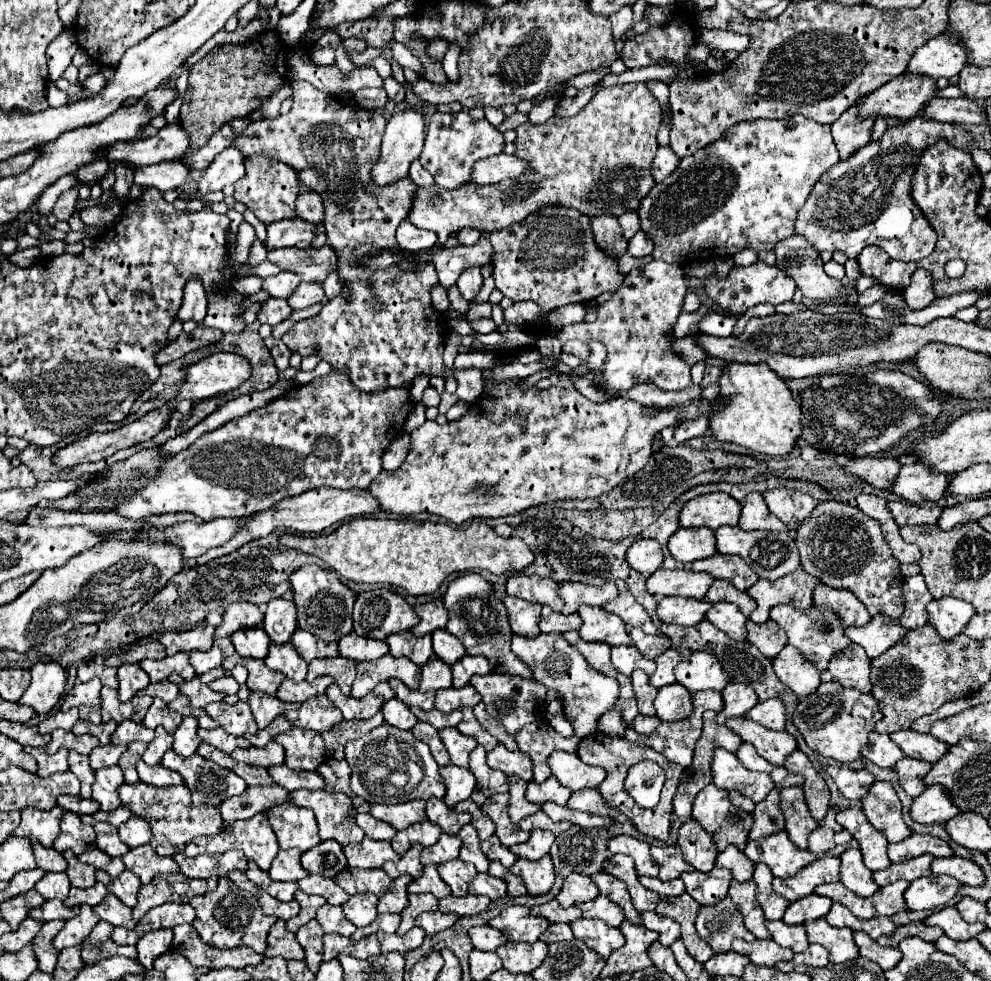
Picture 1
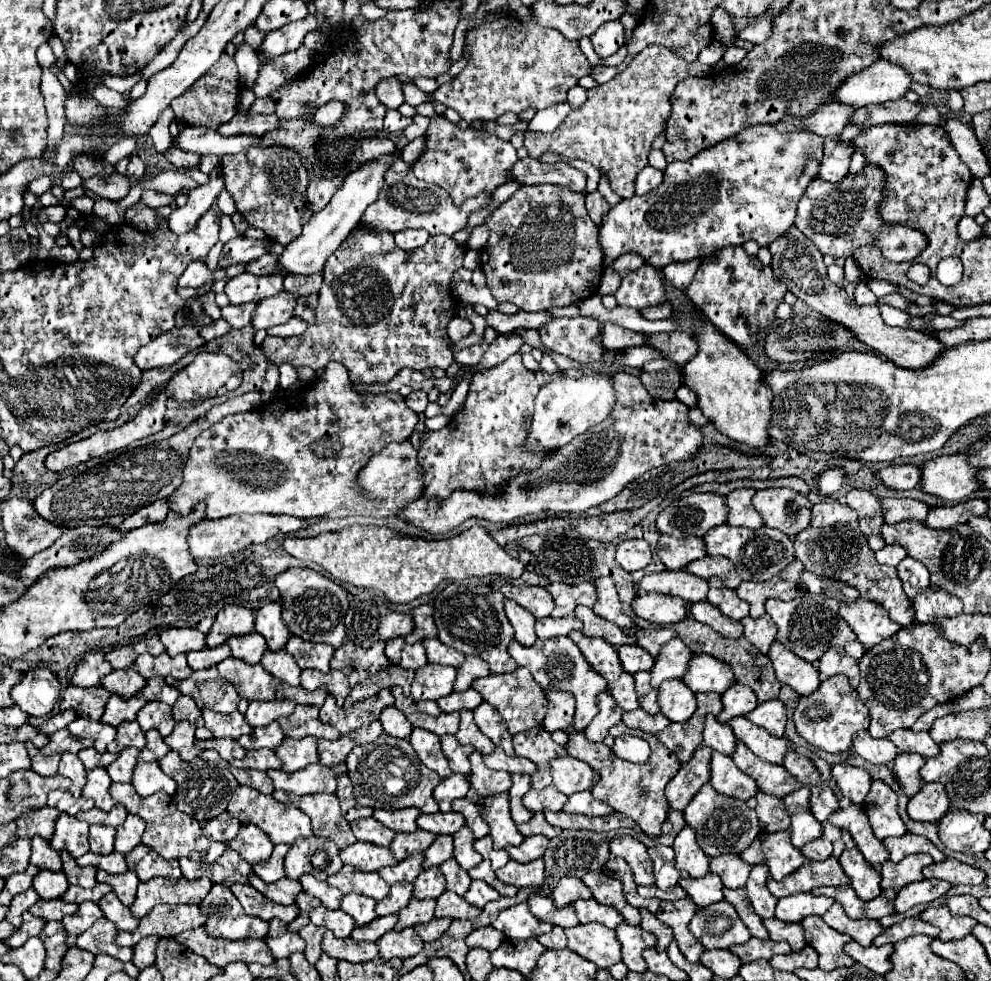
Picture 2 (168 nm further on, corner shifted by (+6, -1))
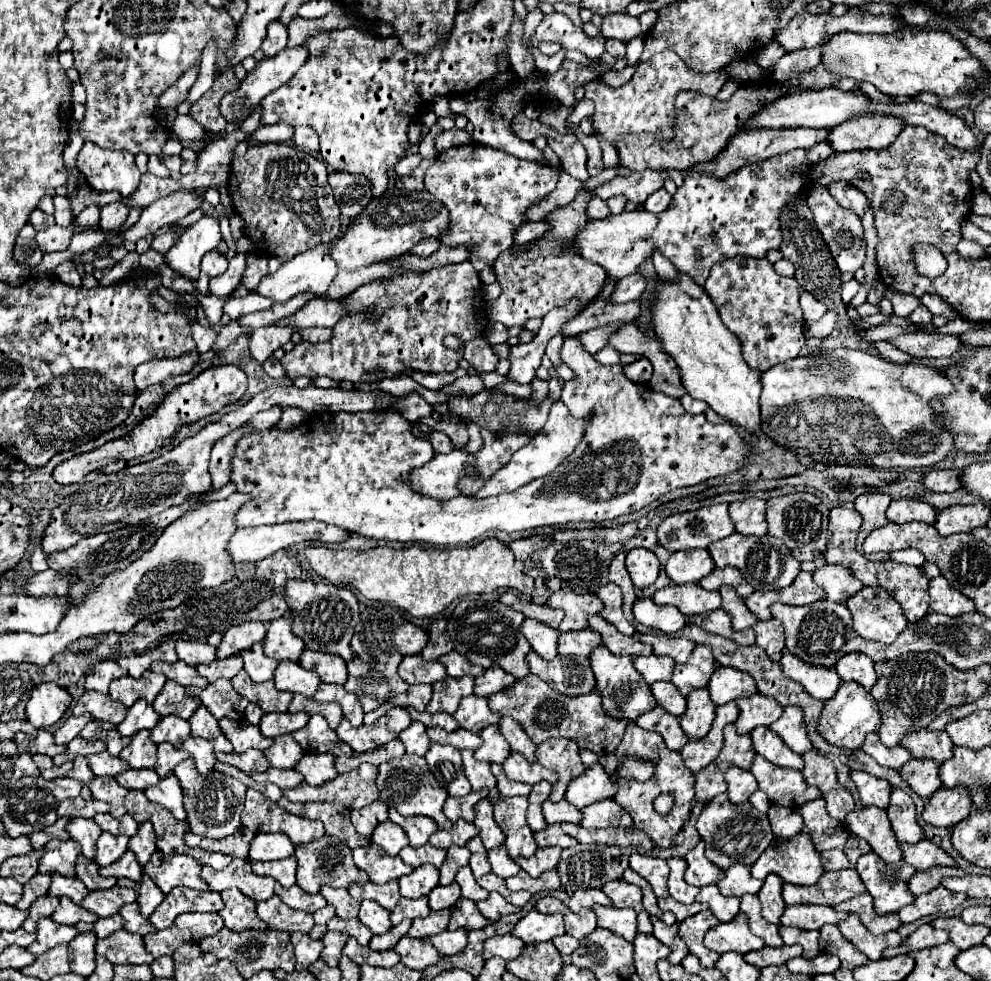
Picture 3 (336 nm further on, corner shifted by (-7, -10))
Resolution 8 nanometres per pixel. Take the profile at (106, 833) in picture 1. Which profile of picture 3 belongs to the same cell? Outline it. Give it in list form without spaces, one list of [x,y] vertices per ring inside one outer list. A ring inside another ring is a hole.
[[[102,832],[98,838],[98,852],[96,852],[96,864],[98,866],[108,866],[116,862],[128,846],[128,836],[114,836],[108,832]]]

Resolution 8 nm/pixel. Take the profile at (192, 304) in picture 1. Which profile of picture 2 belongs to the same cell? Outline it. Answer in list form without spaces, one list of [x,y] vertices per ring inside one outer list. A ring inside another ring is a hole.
[[[191,261],[191,265],[179,277],[179,285],[181,287],[195,287],[195,289],[199,289],[205,283],[209,283],[209,279],[217,281],[225,276],[226,269],[219,269],[213,273],[213,271],[209,271],[209,267],[207,267],[205,261]]]

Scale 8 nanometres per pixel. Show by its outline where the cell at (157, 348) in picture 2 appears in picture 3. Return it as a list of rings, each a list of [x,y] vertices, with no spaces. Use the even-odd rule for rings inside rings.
[[[196,350],[192,352],[184,352],[176,358],[162,358],[162,360],[150,360],[144,362],[136,368],[136,388],[144,390],[152,384],[160,384],[170,376],[178,376],[178,374],[186,374],[190,372],[196,364],[200,362],[200,354]]]

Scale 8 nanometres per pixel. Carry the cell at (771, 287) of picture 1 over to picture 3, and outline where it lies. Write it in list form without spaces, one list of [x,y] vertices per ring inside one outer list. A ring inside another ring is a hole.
[[[734,256],[724,258],[724,262],[716,262],[704,290],[718,308],[726,328],[740,338],[748,366],[766,372],[780,362],[800,356],[806,342],[802,334],[802,308],[798,304],[802,290],[794,278],[776,274],[766,258]]]

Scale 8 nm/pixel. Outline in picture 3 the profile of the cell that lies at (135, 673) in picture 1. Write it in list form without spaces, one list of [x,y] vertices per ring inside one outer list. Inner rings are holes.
[[[146,670],[142,678],[132,678],[132,676],[122,676],[112,682],[110,686],[110,698],[116,702],[122,702],[126,708],[130,708],[136,700],[144,698],[148,704],[160,694],[164,688],[164,674],[156,674],[152,670]]]

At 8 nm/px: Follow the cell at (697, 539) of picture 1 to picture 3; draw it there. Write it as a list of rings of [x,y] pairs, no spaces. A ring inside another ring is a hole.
[[[688,550],[676,552],[666,562],[666,574],[676,584],[700,582],[714,570],[714,560],[708,550]]]

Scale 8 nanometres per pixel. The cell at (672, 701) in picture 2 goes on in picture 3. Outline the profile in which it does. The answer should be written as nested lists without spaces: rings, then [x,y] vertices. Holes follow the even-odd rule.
[[[706,688],[692,690],[686,696],[686,712],[680,718],[682,730],[688,734],[688,738],[702,738],[708,734],[712,722],[714,722],[714,702],[710,700],[710,694]]]

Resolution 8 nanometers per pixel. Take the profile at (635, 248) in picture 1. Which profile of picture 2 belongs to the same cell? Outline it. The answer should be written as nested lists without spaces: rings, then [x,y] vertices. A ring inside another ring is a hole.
[[[627,253],[625,257],[619,257],[619,259],[613,263],[613,271],[619,273],[621,277],[625,277],[627,273],[639,269],[643,263],[645,263],[643,257],[639,257],[639,255],[635,255],[635,253]]]

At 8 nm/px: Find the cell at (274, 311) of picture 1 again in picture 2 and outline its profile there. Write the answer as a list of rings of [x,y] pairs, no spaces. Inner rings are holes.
[[[243,303],[243,305],[225,305],[221,309],[221,317],[235,329],[241,329],[251,323],[251,313],[257,303]]]

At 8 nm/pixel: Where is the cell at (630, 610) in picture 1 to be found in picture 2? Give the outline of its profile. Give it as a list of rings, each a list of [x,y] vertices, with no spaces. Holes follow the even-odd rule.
[[[599,577],[593,581],[593,585],[597,591],[597,603],[593,605],[593,611],[599,617],[619,625],[621,629],[631,629],[633,621],[621,611],[621,603],[619,603],[619,597],[617,597],[611,577]]]

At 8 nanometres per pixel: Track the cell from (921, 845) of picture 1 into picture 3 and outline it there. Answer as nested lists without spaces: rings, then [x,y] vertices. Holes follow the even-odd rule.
[[[922,838],[916,844],[900,844],[904,860],[916,868],[916,872],[928,870],[932,866],[956,866],[956,862],[936,844]]]

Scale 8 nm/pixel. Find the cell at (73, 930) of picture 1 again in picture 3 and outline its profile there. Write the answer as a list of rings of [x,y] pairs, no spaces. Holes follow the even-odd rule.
[[[114,914],[114,916],[108,916],[108,918],[98,918],[94,922],[92,932],[96,934],[98,940],[104,940],[108,934],[112,934],[112,932],[116,932],[120,928],[122,928],[122,918],[120,918],[120,914]]]

